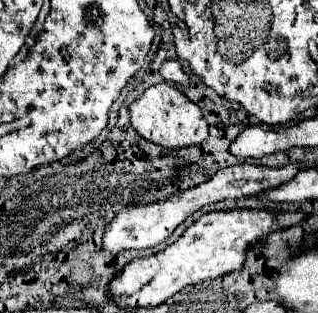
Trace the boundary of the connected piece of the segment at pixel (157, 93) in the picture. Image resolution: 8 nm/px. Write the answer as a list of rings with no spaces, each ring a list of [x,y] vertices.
[[[166,81],[148,87],[136,101],[128,105],[128,111],[130,123],[136,129],[136,133],[156,145],[162,145],[163,148],[180,149],[200,145],[209,136],[209,124],[204,121],[200,107],[194,101],[190,101],[180,89]]]

